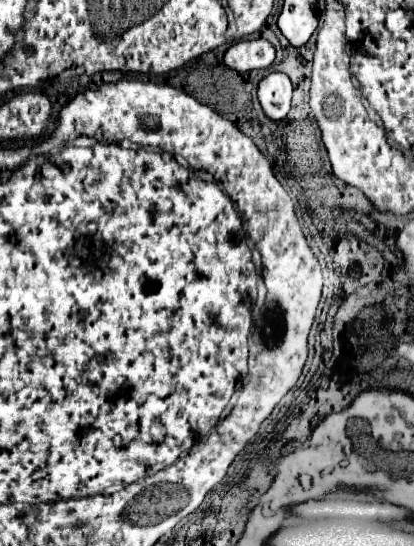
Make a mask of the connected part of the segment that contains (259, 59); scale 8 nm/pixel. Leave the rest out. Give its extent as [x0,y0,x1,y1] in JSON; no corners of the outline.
[224,37,274,73]

